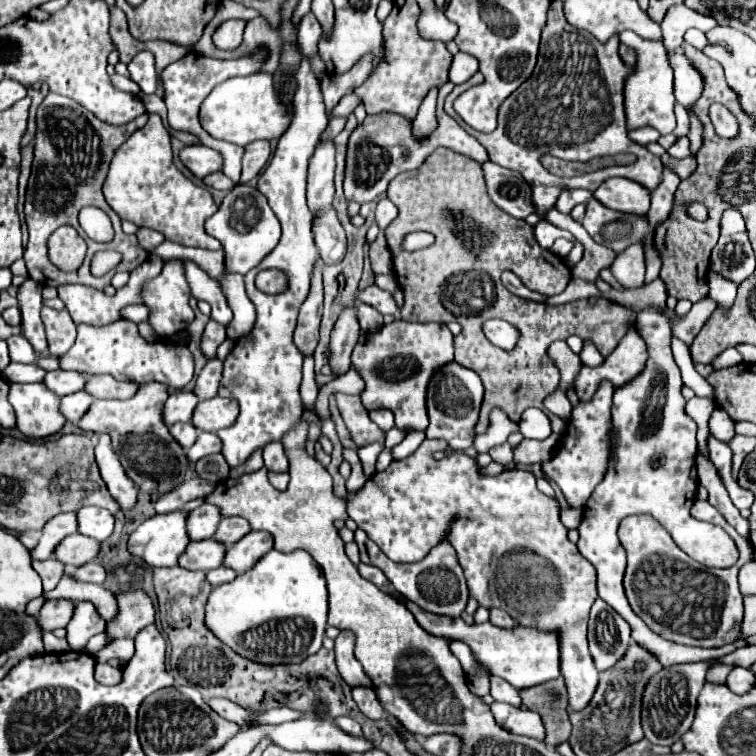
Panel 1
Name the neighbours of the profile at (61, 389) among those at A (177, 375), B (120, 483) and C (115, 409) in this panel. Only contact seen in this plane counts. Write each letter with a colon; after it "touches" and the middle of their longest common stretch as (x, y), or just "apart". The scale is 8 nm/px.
A: touches (74, 371)
B: apart
C: apart

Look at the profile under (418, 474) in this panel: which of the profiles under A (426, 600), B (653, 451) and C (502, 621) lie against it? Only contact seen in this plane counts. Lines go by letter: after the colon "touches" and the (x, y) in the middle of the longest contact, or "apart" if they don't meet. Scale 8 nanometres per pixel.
A: touches (392, 559)
B: touches (591, 565)
C: touches (506, 612)

